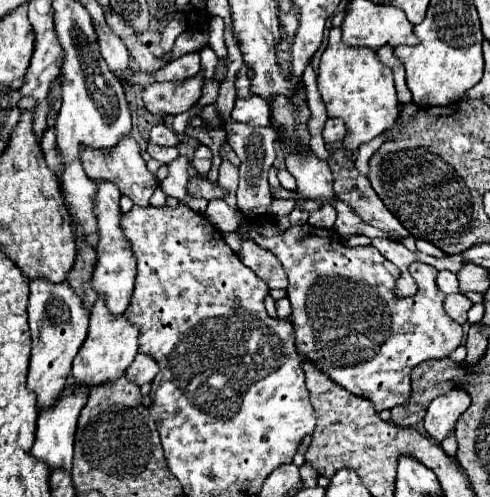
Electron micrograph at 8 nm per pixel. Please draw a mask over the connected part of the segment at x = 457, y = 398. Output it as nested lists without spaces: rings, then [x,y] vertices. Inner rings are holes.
[[[452,390],[446,396],[432,400],[424,416],[424,430],[436,442],[442,442],[456,430],[456,422],[468,410],[468,406],[470,398],[464,390]]]

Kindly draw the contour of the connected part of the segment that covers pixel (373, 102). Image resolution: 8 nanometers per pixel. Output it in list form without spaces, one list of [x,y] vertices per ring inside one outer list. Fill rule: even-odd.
[[[330,28],[328,46],[320,60],[318,90],[326,104],[328,118],[342,118],[346,122],[346,150],[356,150],[360,144],[380,136],[384,130],[392,128],[398,118],[398,100],[392,70],[388,66],[382,66],[376,50],[344,46],[340,28]]]

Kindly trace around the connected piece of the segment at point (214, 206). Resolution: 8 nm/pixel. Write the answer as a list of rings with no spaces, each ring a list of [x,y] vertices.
[[[210,200],[206,216],[212,226],[216,226],[220,232],[234,232],[240,224],[238,212],[232,210],[224,200]]]

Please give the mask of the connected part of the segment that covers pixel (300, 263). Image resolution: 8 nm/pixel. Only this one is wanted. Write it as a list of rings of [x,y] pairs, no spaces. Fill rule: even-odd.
[[[266,216],[246,220],[250,238],[264,250],[270,250],[286,270],[290,282],[288,300],[292,302],[292,324],[298,352],[312,358],[326,376],[330,376],[348,392],[372,400],[378,412],[408,402],[412,390],[410,372],[414,366],[430,358],[448,358],[462,344],[462,326],[448,318],[442,306],[446,294],[436,286],[436,268],[422,262],[412,262],[410,274],[414,280],[418,280],[418,294],[410,298],[398,298],[394,294],[394,284],[400,276],[400,268],[388,262],[374,246],[348,248],[342,244],[342,238],[336,230],[316,228],[312,224],[298,224],[280,232],[276,222],[264,218]]]

